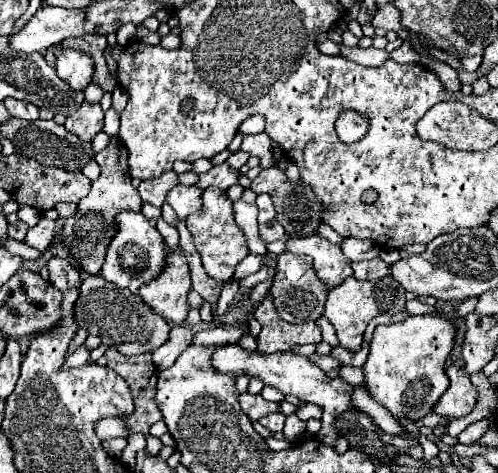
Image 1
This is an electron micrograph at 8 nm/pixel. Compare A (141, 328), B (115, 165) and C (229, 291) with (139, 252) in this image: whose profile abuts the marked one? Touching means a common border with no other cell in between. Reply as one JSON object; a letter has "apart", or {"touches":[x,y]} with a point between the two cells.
{"A":{"touches":[117,285]},"B":{"touches":[114,234]},"C":"apart"}

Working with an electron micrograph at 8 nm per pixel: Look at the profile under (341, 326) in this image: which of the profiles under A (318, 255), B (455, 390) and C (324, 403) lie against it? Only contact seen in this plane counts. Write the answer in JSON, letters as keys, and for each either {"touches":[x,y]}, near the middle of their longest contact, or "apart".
{"A":{"touches":[340,283]},"B":"apart","C":"apart"}

